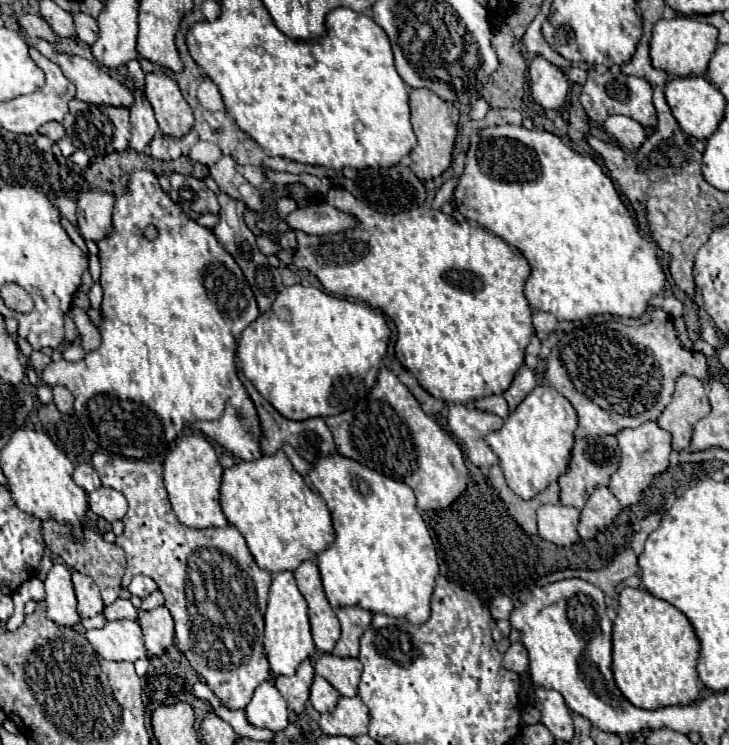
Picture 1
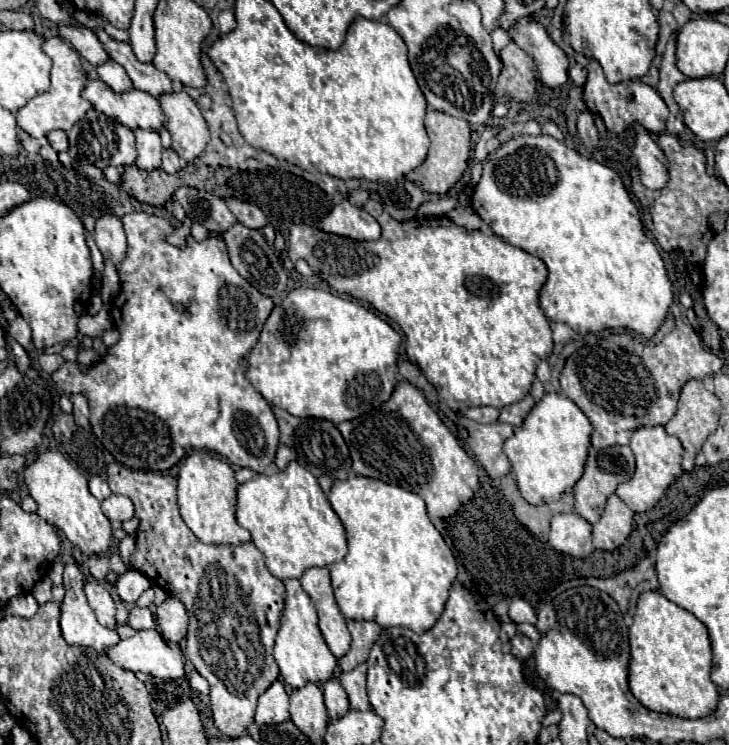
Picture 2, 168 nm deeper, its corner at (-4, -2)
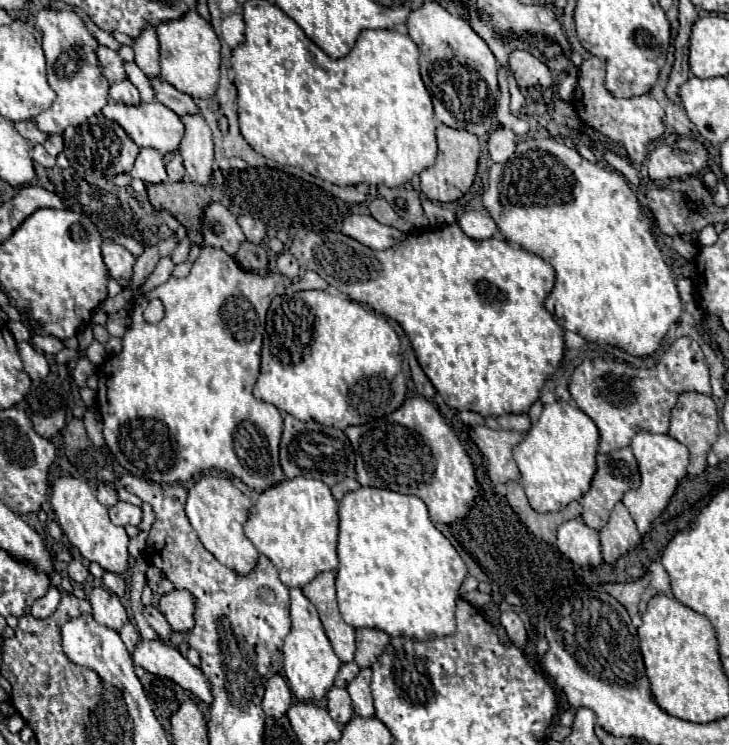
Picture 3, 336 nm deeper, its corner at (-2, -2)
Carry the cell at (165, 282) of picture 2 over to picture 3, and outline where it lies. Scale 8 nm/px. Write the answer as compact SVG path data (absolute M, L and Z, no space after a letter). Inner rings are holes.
M202 247L200 257L194 261L186 277L170 277L164 285L147 295L148 301L158 298L164 303L166 315L160 323L146 323L140 307L132 311L132 325L124 335L122 353L101 365L96 391L103 436L112 455L124 465L124 469L154 483L190 481L194 475L218 469L242 479L256 493L284 481L278 457L280 435L284 429L282 415L274 405L256 401L252 395L254 383L260 375L266 311L276 293L284 293L280 273L260 277L244 271L222 249ZM184 417L188 421L184 421ZM170 435L172 441L178 443L176 449L170 447Z

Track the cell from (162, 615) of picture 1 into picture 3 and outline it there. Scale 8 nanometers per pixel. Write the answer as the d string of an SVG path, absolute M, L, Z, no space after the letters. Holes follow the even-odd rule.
M172 589L160 597L160 609L174 631L190 631L194 627L194 597L186 589Z

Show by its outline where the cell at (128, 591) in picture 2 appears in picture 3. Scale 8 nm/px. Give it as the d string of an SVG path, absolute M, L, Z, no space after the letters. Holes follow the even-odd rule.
M104 573L104 575L102 575L102 585L104 585L106 589L110 589L112 593L116 593L118 597L122 597L122 595L124 595L124 589L126 589L124 579L118 577L116 573Z

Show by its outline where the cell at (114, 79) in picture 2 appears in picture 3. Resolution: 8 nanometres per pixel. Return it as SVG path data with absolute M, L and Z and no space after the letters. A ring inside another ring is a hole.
M130 81L112 83L110 85L110 97L112 97L112 101L124 103L124 105L140 105L142 103L138 89Z

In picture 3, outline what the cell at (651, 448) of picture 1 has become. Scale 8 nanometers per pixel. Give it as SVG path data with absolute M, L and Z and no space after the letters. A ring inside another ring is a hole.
M652 433L634 435L630 447L634 451L636 461L638 461L642 483L636 491L628 491L622 499L622 503L628 507L628 511L630 511L632 519L636 521L638 529L642 533L648 533L652 529L652 521L656 517L660 517L660 513L668 507L680 479L686 475L686 465L688 465L690 453L674 437L670 437L670 435L652 435Z

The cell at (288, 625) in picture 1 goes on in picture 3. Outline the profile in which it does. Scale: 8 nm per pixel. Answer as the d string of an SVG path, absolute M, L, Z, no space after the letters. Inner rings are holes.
M298 587L290 589L290 597L292 597L292 631L288 633L284 643L284 675L290 685L290 691L296 695L298 701L302 703L322 701L328 689L334 685L334 677L342 661L336 657L326 637L316 607L304 597L304 593Z

